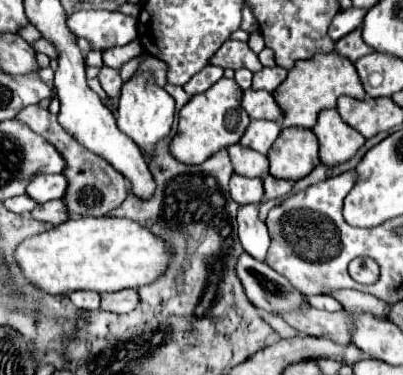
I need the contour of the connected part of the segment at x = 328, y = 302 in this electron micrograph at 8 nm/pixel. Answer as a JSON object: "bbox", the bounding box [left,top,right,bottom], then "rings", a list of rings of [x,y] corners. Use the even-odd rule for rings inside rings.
{"bbox":[308,296,343,310],"rings":[[[310,296],[308,300],[312,302],[314,308],[320,308],[320,310],[341,310],[343,308],[340,302],[334,300],[332,296]]]}

